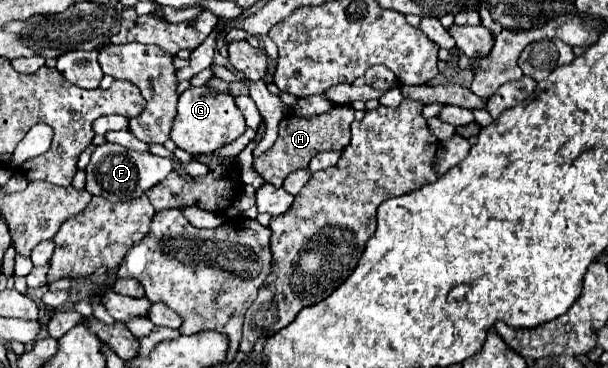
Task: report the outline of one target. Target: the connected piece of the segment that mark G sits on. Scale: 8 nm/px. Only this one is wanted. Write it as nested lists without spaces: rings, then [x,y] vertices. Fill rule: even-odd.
[[[206,86],[200,88],[188,88],[178,98],[178,116],[172,126],[170,138],[174,144],[182,150],[186,150],[190,156],[198,154],[210,154],[236,138],[240,138],[246,132],[244,116],[240,116],[240,110],[234,104],[234,98],[230,94],[212,92]]]

